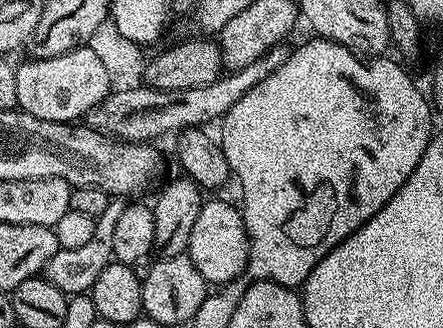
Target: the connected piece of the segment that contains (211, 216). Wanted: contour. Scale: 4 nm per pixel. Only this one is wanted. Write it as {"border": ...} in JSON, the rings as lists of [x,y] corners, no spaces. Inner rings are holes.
{"border":[[[208,201],[201,204],[194,231],[190,231],[190,243],[186,256],[198,267],[198,271],[212,287],[224,287],[227,281],[240,277],[249,268],[248,232],[244,226],[244,214],[228,201]]]}

